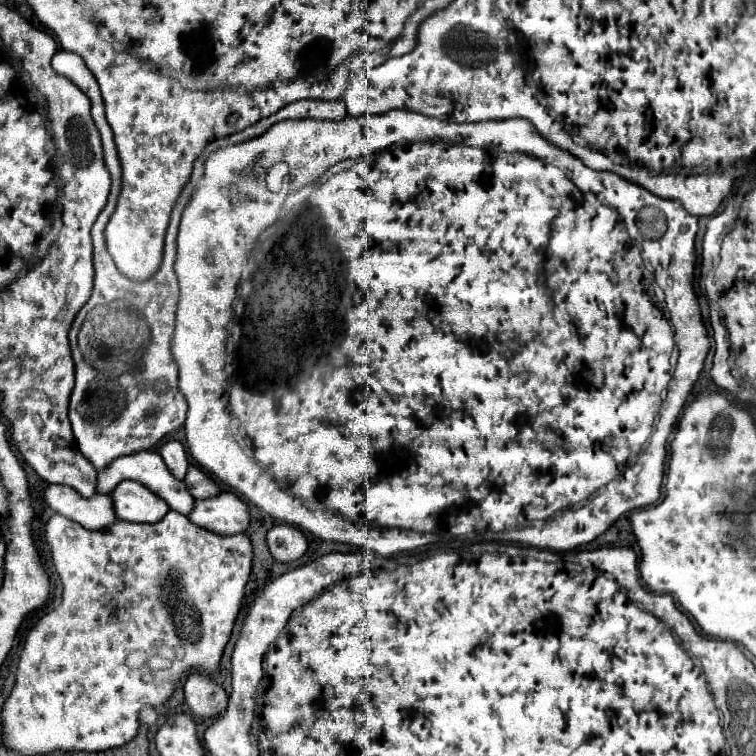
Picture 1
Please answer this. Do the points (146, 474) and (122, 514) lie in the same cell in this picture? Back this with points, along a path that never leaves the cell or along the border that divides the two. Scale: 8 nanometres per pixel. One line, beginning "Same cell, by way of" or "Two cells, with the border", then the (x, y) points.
Two cells, with the border (112, 493), (123, 480), (141, 482), (141, 484), (144, 484), (149, 490), (152, 490), (157, 496), (165, 500), (170, 510)

